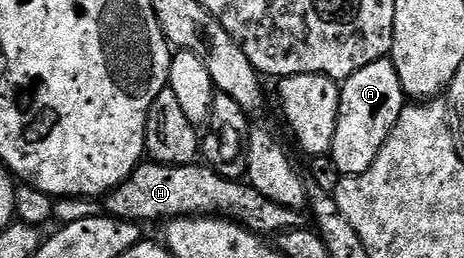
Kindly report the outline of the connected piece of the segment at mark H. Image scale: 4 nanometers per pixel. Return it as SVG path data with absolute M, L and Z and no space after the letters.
M141 161L136 171L122 180L120 186L115 186L103 202L111 217L137 224L156 222L159 218L171 220L220 215L239 222L251 234L261 236L279 236L286 230L298 230L305 225L305 215L301 211L274 204L274 200L262 196L262 192L249 186L247 181L224 178L207 164L163 166L161 162Z

